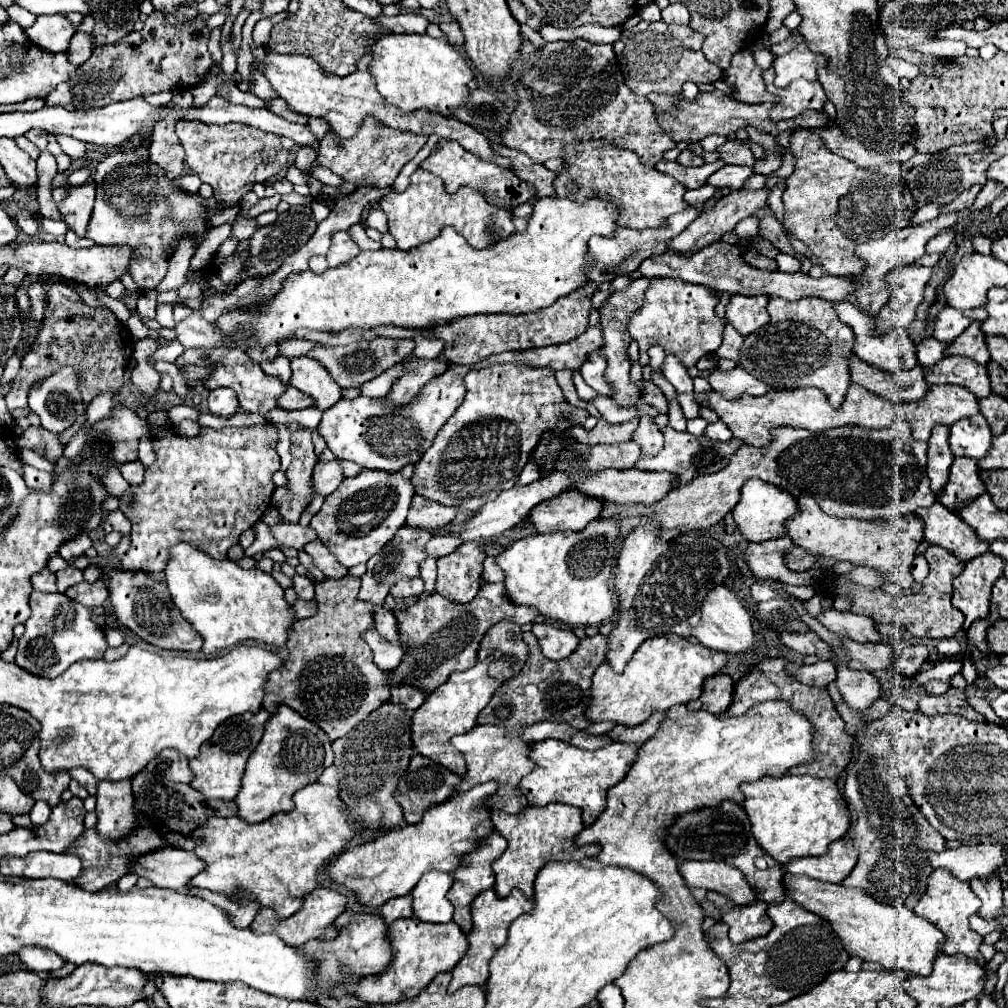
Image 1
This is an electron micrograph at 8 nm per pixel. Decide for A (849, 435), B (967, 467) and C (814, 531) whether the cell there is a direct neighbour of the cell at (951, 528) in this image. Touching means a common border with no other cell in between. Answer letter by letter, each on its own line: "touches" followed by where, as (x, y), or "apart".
A: touches (924, 507)
B: touches (944, 505)
C: touches (922, 524)

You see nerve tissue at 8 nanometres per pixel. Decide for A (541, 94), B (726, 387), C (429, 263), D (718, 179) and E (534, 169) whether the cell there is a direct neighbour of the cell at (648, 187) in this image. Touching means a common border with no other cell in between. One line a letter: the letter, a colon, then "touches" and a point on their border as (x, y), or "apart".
A: touches (612, 146)
B: apart
C: touches (593, 198)
D: apart
E: touches (553, 186)

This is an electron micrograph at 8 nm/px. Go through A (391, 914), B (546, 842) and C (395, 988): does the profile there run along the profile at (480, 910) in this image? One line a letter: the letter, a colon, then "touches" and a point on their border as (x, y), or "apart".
A: apart
B: touches (510, 893)
C: touches (463, 956)

